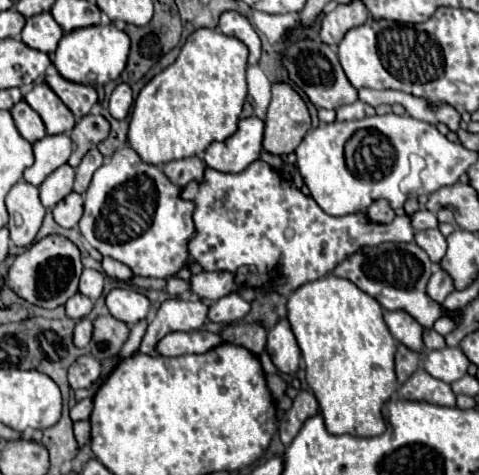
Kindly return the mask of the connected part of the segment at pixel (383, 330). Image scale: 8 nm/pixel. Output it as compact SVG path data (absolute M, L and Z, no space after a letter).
M325 275L321 279L309 281L285 297L287 297L287 321L307 365L307 383L319 401L319 409L323 413L327 431L335 435L349 433L357 437L381 435L385 431L381 407L385 401L389 401L397 387L393 371L397 343L385 325L381 305L373 297L357 289L357 285L353 285L351 281L345 281L335 275Z

